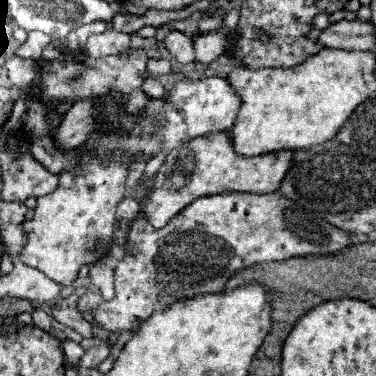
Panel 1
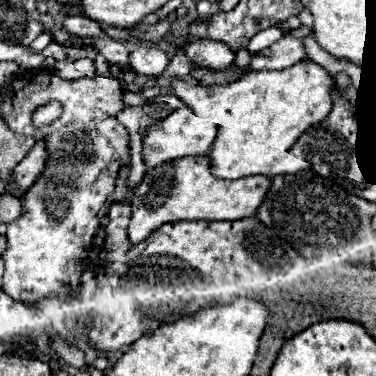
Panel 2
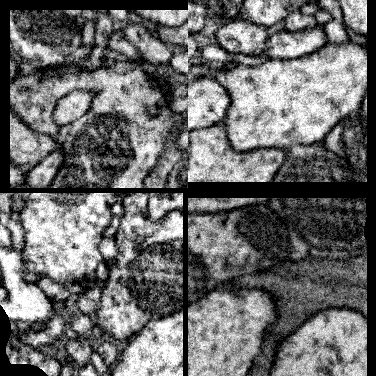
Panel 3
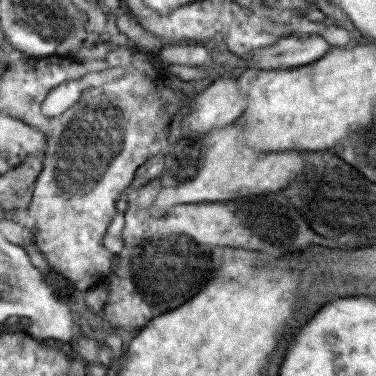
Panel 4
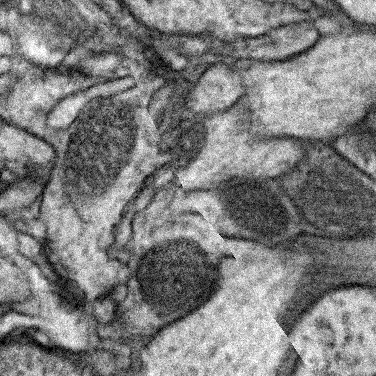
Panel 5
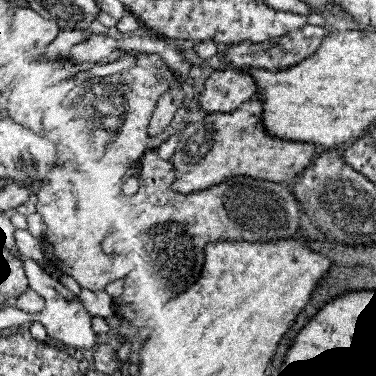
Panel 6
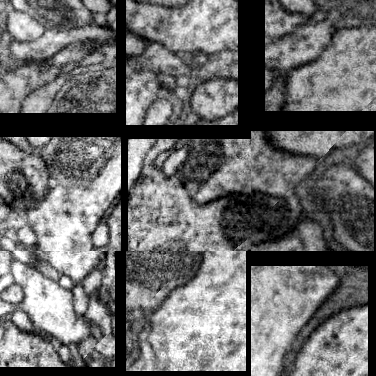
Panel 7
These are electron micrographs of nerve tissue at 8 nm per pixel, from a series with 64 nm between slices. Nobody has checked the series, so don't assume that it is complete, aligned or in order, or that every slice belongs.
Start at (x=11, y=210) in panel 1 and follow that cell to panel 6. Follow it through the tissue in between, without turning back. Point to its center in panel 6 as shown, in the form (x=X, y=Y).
(x=28, y=246)

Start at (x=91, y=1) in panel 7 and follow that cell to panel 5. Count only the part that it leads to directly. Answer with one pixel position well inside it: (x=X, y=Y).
(x=113, y=8)

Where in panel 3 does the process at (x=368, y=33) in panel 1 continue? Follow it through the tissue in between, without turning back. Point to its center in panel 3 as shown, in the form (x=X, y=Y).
(x=286, y=45)

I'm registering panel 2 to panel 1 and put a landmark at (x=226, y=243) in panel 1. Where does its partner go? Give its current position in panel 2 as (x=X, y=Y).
(x=197, y=272)

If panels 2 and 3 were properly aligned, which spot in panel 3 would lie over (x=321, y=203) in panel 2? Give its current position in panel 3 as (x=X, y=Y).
(x=328, y=176)

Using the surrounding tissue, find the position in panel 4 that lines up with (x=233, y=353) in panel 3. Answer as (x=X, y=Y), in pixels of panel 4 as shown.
(x=243, y=344)

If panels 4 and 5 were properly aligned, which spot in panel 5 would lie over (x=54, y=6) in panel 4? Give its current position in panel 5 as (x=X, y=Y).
(x=62, y=16)

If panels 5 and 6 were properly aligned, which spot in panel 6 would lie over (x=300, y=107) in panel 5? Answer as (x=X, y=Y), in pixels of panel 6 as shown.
(x=305, y=112)

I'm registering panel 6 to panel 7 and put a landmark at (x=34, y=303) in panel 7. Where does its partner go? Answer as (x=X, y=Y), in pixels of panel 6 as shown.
(x=54, y=312)

